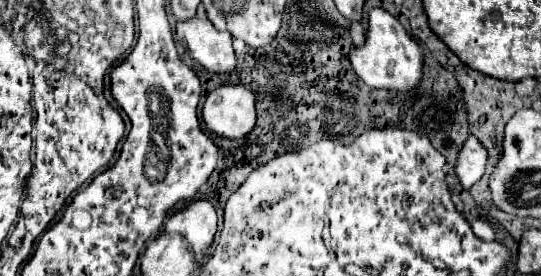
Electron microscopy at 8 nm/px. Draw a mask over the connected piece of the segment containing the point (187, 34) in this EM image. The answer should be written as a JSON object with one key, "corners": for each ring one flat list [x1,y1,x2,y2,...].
{"corners":[[201,18,179,20,175,34,177,34,179,42,185,42,189,56,195,62,199,62,203,68,207,68,209,72,231,72,235,68,237,60,235,60,235,52,233,52,233,46,231,46,233,36,229,32,219,32,209,20,201,20]]}

